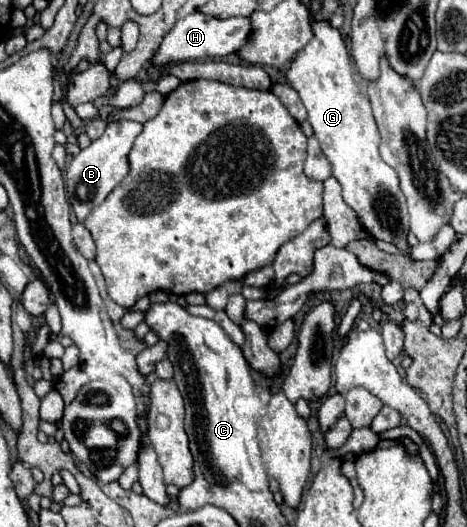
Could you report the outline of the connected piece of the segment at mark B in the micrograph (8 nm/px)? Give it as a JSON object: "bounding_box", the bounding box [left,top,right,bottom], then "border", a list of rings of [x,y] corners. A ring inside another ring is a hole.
{"bounding_box":[66,121,142,221],"border":[[[110,121],[106,125],[106,131],[100,139],[92,141],[86,149],[82,149],[78,155],[72,157],[68,169],[66,169],[66,189],[68,189],[68,199],[74,207],[74,213],[78,221],[84,221],[88,213],[92,211],[90,207],[100,205],[110,191],[122,183],[122,179],[128,175],[128,153],[132,149],[132,143],[136,135],[142,131],[142,123],[138,121]]]}

